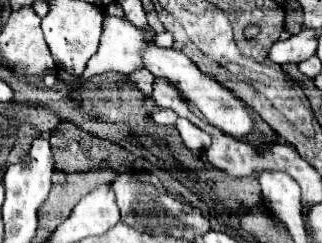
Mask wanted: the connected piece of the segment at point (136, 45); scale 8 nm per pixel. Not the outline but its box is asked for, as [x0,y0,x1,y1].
[69,18,255,138]

